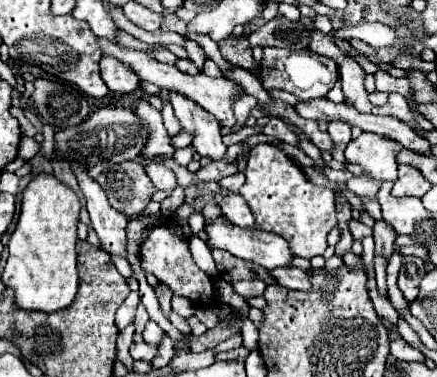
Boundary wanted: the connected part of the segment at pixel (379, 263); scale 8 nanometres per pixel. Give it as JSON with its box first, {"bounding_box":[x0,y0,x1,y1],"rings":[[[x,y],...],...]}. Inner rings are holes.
{"bounding_box":[374,257,389,297],"rings":[[[384,257],[374,258],[374,270],[375,270],[377,289],[380,295],[383,297],[387,297],[386,269],[388,263],[389,260],[385,259]]]}

